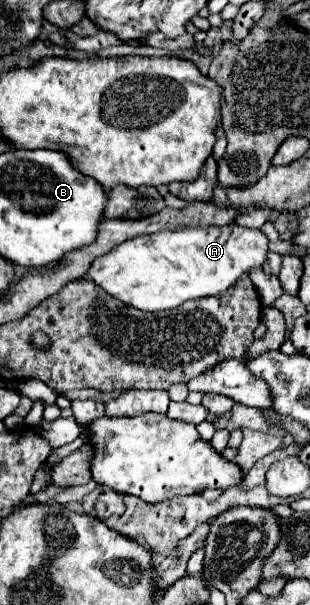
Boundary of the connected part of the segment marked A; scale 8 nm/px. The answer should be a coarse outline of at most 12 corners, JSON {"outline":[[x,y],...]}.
{"outline":[[261,229],[129,239],[85,277],[141,311],[221,297],[263,267]]}

